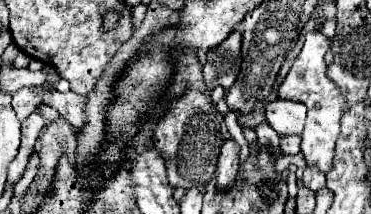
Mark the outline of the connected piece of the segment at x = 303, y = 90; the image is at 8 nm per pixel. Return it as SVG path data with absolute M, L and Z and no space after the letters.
M320 31L306 33L304 47L302 47L300 55L296 57L296 61L292 63L286 79L282 81L282 85L278 89L280 99L300 101L308 107L306 127L302 133L300 147L302 147L302 153L306 157L308 165L316 165L320 171L330 171L330 167L332 167L340 117L342 117L342 111L346 111L346 103L342 103L342 93L338 91L338 87L334 87L334 83L330 83L330 79L326 75L326 63L324 63L326 51L328 51L328 39Z

